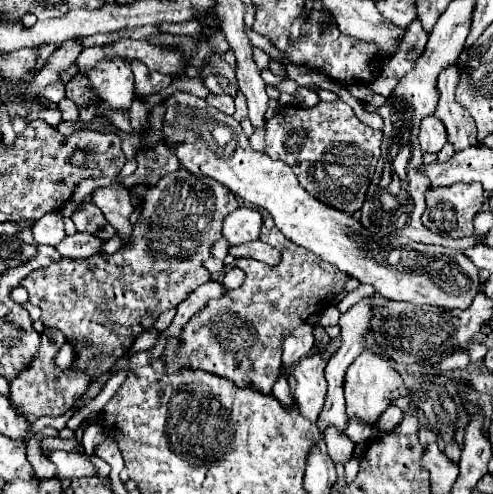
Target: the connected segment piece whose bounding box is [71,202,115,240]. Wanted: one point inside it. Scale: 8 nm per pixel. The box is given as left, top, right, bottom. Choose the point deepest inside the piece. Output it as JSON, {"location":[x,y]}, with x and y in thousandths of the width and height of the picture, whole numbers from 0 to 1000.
{"location":[178,441]}

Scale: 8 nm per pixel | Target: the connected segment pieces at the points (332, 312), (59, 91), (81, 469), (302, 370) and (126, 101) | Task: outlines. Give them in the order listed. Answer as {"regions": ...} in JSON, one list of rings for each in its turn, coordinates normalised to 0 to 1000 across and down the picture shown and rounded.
{"regions":[[[[667,619],[651,640],[647,640],[647,656],[655,660],[680,660],[688,648],[688,628],[684,619]]],[[[128,166],[105,170],[91,178],[79,194],[95,198],[105,209],[118,209],[122,202],[132,198],[132,172]]],[[[108,911],[99,915],[99,935],[116,943],[116,964],[120,968],[164,968],[164,964],[189,964],[197,960],[189,939],[156,915],[128,915],[128,911]]],[[[643,713],[611,725],[594,741],[594,761],[602,769],[598,810],[611,826],[611,838],[635,854],[643,854],[651,838],[651,818],[659,818],[663,777],[659,777],[655,745],[659,745],[659,729]]],[[[249,117],[209,121],[176,150],[197,194],[237,223],[262,223],[270,190],[270,146]]]]}

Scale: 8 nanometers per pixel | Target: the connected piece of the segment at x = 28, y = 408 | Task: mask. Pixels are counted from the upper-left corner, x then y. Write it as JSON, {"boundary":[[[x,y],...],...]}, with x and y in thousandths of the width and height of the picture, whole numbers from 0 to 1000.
{"boundary":[[[93,662],[83,676],[83,700],[63,737],[39,753],[30,769],[18,773],[18,814],[22,826],[30,830],[34,842],[128,842],[144,822],[148,822],[148,802],[156,794],[172,794],[181,781],[181,765],[168,753],[140,753],[140,749],[120,749],[108,737],[108,725],[116,709],[132,696],[132,680],[118,664]]]}

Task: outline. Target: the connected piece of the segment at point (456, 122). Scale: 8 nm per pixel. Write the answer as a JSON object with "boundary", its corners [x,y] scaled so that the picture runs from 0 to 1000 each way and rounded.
{"boundary":[[[907,134],[895,142],[886,158],[890,206],[882,219],[882,235],[903,251],[911,287],[919,287],[923,304],[939,304],[968,291],[968,259],[947,219],[927,211],[923,178],[931,170],[931,146],[923,134]]]}

